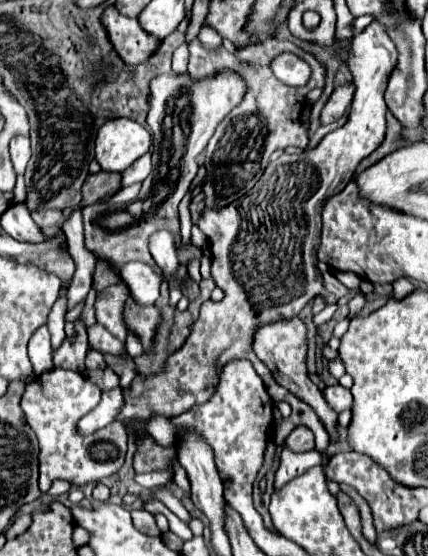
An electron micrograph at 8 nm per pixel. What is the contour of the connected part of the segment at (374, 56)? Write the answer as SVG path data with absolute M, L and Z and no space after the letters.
M372 21L354 37L348 57L356 93L346 125L328 133L318 147L304 151L302 155L284 153L272 161L262 179L234 203L218 209L204 207L198 227L210 239L212 277L216 287L224 291L224 299L220 303L202 303L198 321L192 325L184 345L170 355L166 371L148 377L134 377L132 389L124 391L126 405L122 407L118 421L146 421L150 413L156 411L166 417L176 417L194 405L206 403L218 385L222 365L232 359L248 359L264 379L272 401L286 401L292 407L292 415L274 429L274 443L282 445L290 427L302 423L316 435L316 451L322 455L322 465L328 465L328 433L324 425L310 405L274 381L270 369L254 355L252 335L258 325L296 317L310 299L326 293L322 275L316 267L318 237L322 233L322 209L332 195L340 193L348 185L360 159L368 157L382 143L386 131L384 89L396 63L398 51L394 49L390 35L382 29L382 25L378 25L378 21Z

